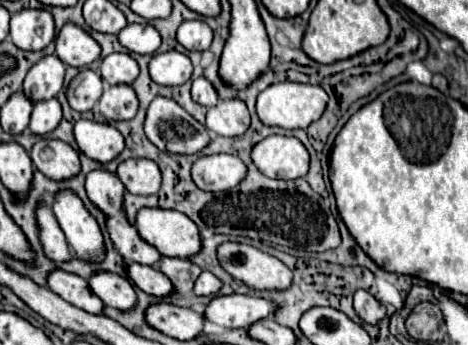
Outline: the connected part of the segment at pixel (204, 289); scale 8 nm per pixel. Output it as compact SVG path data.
M201 272L201 276L195 282L195 294L197 296L215 296L221 290L223 282L219 282L219 278L215 278L215 274L211 272Z

